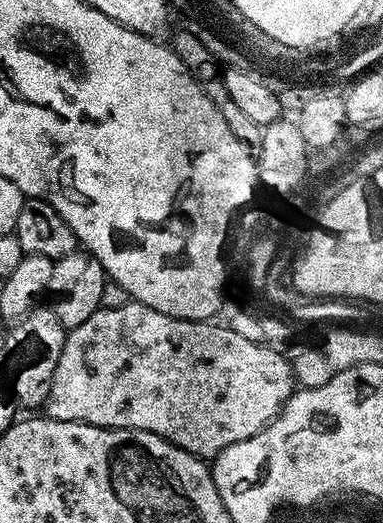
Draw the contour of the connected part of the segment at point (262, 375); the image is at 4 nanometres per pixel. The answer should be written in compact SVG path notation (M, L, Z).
M129 302L120 305L120 309L100 309L84 321L84 325L76 325L66 332L64 353L60 353L60 365L56 365L56 377L52 377L52 389L48 389L48 397L44 404L44 415L56 421L76 421L97 427L115 427L116 429L140 429L148 433L156 433L156 437L166 439L172 445L197 455L203 461L213 460L228 445L236 445L236 441L248 441L260 429L264 429L282 411L282 406L289 401L296 390L294 374L290 368L290 359L282 356L277 346L265 342L247 341L232 333L232 329L224 329L213 321L196 319L177 319L168 313L160 313L143 303Z

